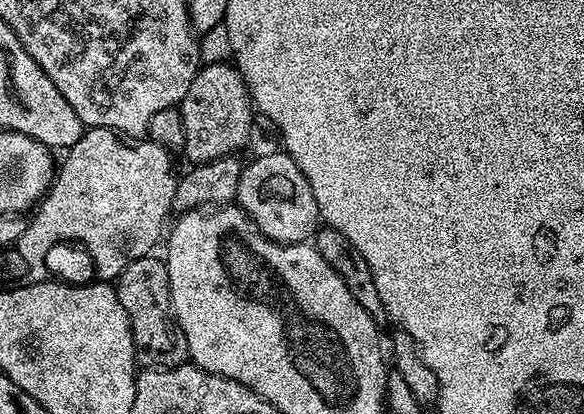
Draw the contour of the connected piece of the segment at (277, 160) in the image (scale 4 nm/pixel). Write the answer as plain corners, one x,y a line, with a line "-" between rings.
285,150
266,152
247,163
240,174
236,197
237,207
243,208
248,218
272,242
277,244
304,244
313,241
320,228
320,217
312,186

